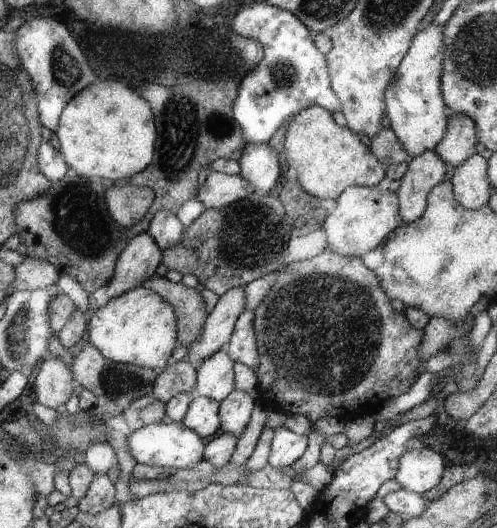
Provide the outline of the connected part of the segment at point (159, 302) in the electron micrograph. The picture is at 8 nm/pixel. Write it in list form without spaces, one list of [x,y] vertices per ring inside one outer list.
[[[138,286],[110,298],[104,308],[94,310],[86,328],[88,342],[90,346],[96,346],[96,350],[108,358],[108,362],[162,372],[168,356],[178,346],[174,314],[176,312],[172,306],[168,306],[168,302],[164,302],[164,298]]]

